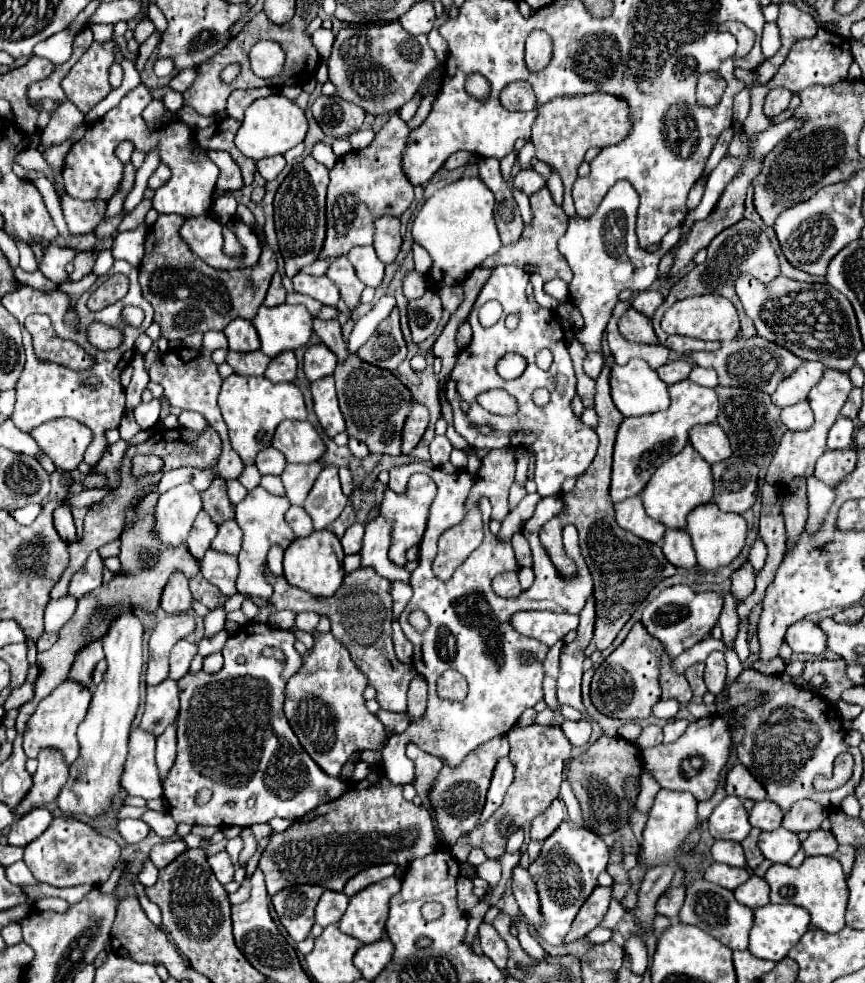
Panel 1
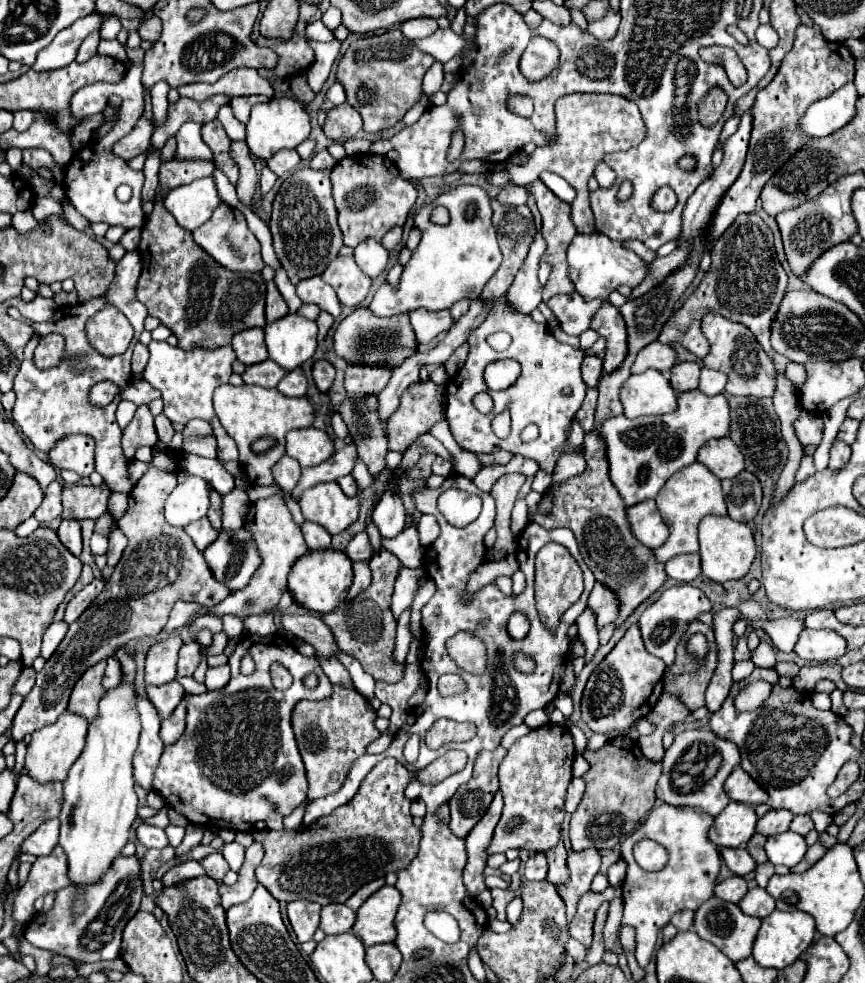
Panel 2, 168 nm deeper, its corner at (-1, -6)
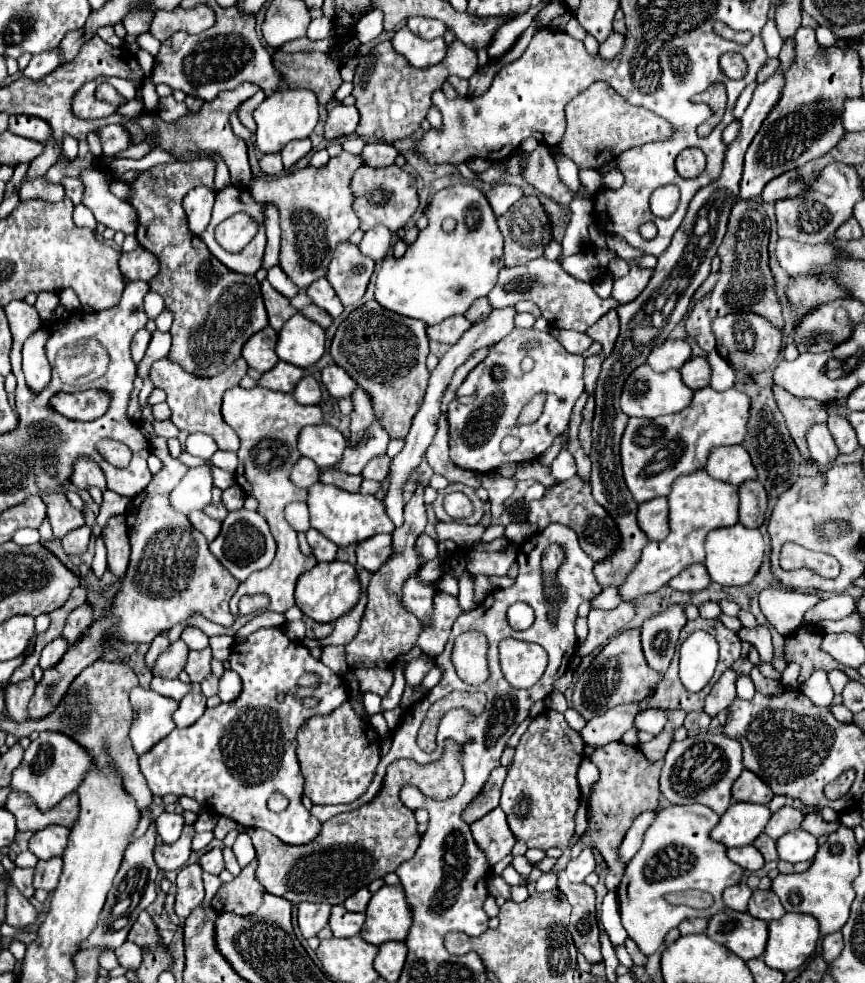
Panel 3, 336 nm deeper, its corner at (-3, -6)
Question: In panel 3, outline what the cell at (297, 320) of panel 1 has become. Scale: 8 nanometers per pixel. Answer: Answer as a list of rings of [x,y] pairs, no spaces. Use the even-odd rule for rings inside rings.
[[[296,313],[278,331],[276,355],[286,363],[306,369],[324,355],[324,341],[324,329],[302,313]]]

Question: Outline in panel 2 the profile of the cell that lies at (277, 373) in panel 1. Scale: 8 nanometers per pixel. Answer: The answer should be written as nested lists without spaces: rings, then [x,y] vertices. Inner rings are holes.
[[[298,367],[296,371],[290,371],[280,383],[278,383],[278,391],[288,395],[288,397],[304,397],[308,389],[308,379],[302,373],[302,369]]]

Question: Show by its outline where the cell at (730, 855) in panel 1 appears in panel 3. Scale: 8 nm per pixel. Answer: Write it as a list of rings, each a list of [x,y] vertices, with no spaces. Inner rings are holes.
[[[752,845],[728,849],[728,857],[730,857],[730,861],[734,861],[736,865],[740,865],[746,871],[758,871],[764,867],[762,855]]]

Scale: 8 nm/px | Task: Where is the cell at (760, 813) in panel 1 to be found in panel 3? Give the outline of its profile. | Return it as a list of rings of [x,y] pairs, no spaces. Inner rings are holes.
[[[782,807],[776,813],[772,813],[768,825],[764,827],[764,833],[770,835],[772,839],[778,839],[784,833],[800,829],[802,819],[804,819],[804,815],[798,809],[794,809],[794,807]]]

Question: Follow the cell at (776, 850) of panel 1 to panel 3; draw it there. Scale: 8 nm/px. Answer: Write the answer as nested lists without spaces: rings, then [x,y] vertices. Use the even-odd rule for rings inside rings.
[[[802,829],[782,835],[776,841],[776,847],[778,847],[780,859],[788,861],[788,863],[800,863],[800,861],[814,859],[814,855],[818,851],[816,837],[806,833],[806,831],[802,831]]]

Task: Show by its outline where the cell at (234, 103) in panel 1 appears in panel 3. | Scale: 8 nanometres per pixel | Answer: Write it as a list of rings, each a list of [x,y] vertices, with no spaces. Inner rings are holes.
[[[258,91],[256,95],[252,95],[250,99],[246,99],[246,101],[238,107],[238,119],[240,119],[240,123],[246,125],[252,133],[256,131],[256,123],[254,123],[254,119],[252,119],[252,113],[254,113],[254,109],[256,109],[264,99],[266,99],[266,93],[264,93],[264,91]]]

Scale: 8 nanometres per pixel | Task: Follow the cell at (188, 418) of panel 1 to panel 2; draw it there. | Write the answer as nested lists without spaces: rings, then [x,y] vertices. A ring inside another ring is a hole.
[[[200,437],[184,443],[184,451],[194,451],[196,455],[216,457],[216,439],[214,437]]]

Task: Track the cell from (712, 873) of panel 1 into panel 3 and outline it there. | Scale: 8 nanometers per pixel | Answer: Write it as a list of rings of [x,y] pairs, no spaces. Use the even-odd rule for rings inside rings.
[[[738,883],[738,885],[732,885],[724,891],[722,895],[722,901],[728,909],[734,909],[734,911],[746,911],[748,907],[748,899],[750,899],[752,891],[746,883]]]

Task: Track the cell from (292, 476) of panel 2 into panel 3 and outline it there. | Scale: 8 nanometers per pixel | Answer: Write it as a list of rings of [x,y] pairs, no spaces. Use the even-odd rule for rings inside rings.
[[[300,457],[294,467],[292,467],[292,473],[290,473],[290,481],[296,485],[296,487],[304,487],[308,489],[312,483],[316,483],[320,477],[320,469],[314,465],[312,459],[308,457]]]

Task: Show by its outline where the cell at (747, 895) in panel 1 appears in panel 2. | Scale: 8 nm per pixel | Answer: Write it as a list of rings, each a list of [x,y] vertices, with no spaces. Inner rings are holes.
[[[754,887],[746,893],[746,897],[740,901],[740,909],[746,913],[746,915],[752,915],[752,917],[768,917],[772,911],[774,911],[774,899],[766,893],[766,889],[760,889],[760,887]]]

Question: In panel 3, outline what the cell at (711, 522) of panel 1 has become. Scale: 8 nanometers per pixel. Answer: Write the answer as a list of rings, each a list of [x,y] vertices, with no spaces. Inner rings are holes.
[[[742,523],[732,527],[718,527],[710,535],[706,535],[706,569],[712,581],[720,585],[738,585],[734,581],[742,581],[742,585],[750,583],[756,571],[760,569],[764,559],[764,539],[758,529],[748,529]]]

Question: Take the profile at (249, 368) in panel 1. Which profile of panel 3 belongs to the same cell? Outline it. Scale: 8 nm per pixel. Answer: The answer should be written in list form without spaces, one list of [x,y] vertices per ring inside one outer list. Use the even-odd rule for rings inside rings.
[[[278,361],[272,371],[262,373],[262,377],[258,379],[260,387],[272,389],[272,391],[284,391],[284,393],[292,393],[292,389],[296,387],[296,383],[306,375],[304,369],[294,367],[290,363]]]

